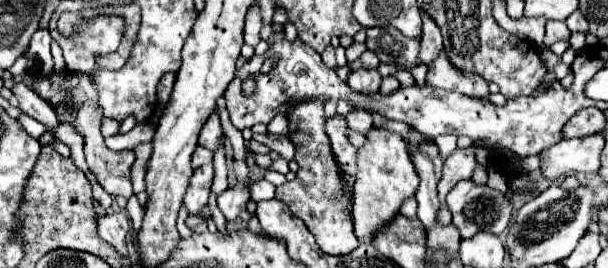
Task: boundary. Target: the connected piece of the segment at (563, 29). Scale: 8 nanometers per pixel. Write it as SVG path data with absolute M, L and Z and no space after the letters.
M548 22L546 24L546 38L544 38L544 46L552 46L558 40L568 40L570 38L570 30L564 22Z

